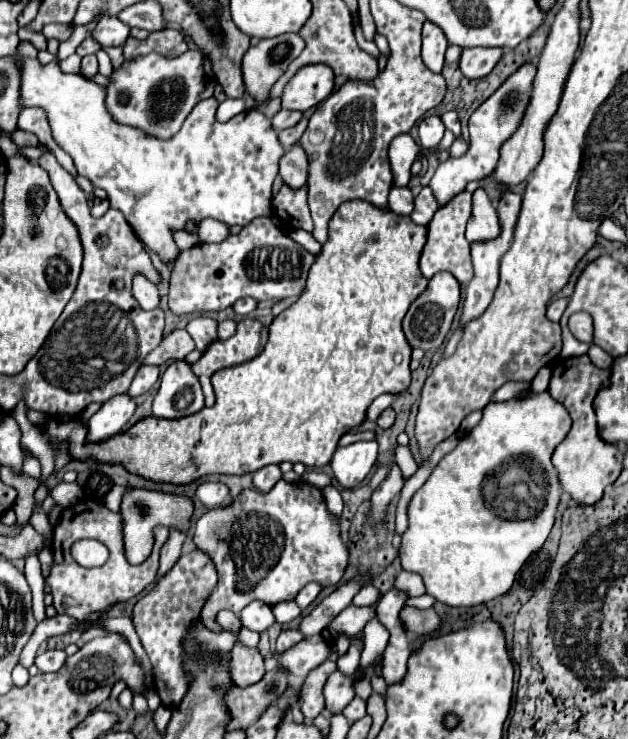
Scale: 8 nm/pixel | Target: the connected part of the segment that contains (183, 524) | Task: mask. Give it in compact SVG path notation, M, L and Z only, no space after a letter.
M132 488L128 494L122 496L122 500L124 500L124 504L120 506L120 510L124 516L124 544L126 544L126 558L130 564L144 562L148 558L148 554L152 552L152 528L156 524L164 524L168 528L174 526L174 528L180 528L182 532L190 530L188 520L194 510L194 504L190 498Z

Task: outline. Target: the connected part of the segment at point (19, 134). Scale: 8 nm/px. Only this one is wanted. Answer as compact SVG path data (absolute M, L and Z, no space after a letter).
M16 128L16 130L10 134L10 138L12 138L12 142L14 142L18 148L26 148L26 146L38 146L38 144L40 144L40 142L38 142L38 138L36 138L34 134L24 132L24 130L20 130L20 128Z

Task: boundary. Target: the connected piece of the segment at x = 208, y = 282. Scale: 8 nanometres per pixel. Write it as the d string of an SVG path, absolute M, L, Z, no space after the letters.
M258 216L242 228L240 234L228 236L220 244L198 244L182 250L170 276L170 310L174 314L218 312L236 300L252 296L256 300L300 296L314 256L284 234L270 218Z

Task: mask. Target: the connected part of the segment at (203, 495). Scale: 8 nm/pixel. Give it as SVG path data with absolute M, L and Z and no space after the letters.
M204 482L196 490L196 498L206 506L206 508L216 508L222 506L230 496L230 490L222 482Z

